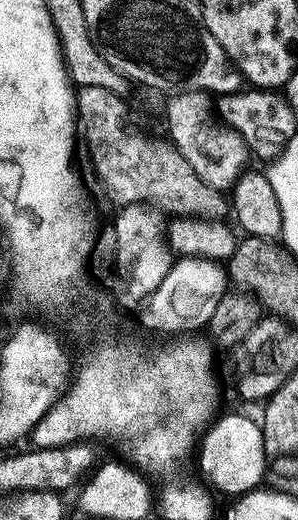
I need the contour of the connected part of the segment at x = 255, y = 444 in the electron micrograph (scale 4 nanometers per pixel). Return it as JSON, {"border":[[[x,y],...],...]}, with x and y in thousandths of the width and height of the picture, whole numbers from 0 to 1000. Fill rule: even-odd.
{"border":[[[742,798],[681,837],[671,850],[671,900],[681,912],[745,946],[809,954],[862,940],[893,910],[899,883],[883,862],[876,817],[812,798]]]}

